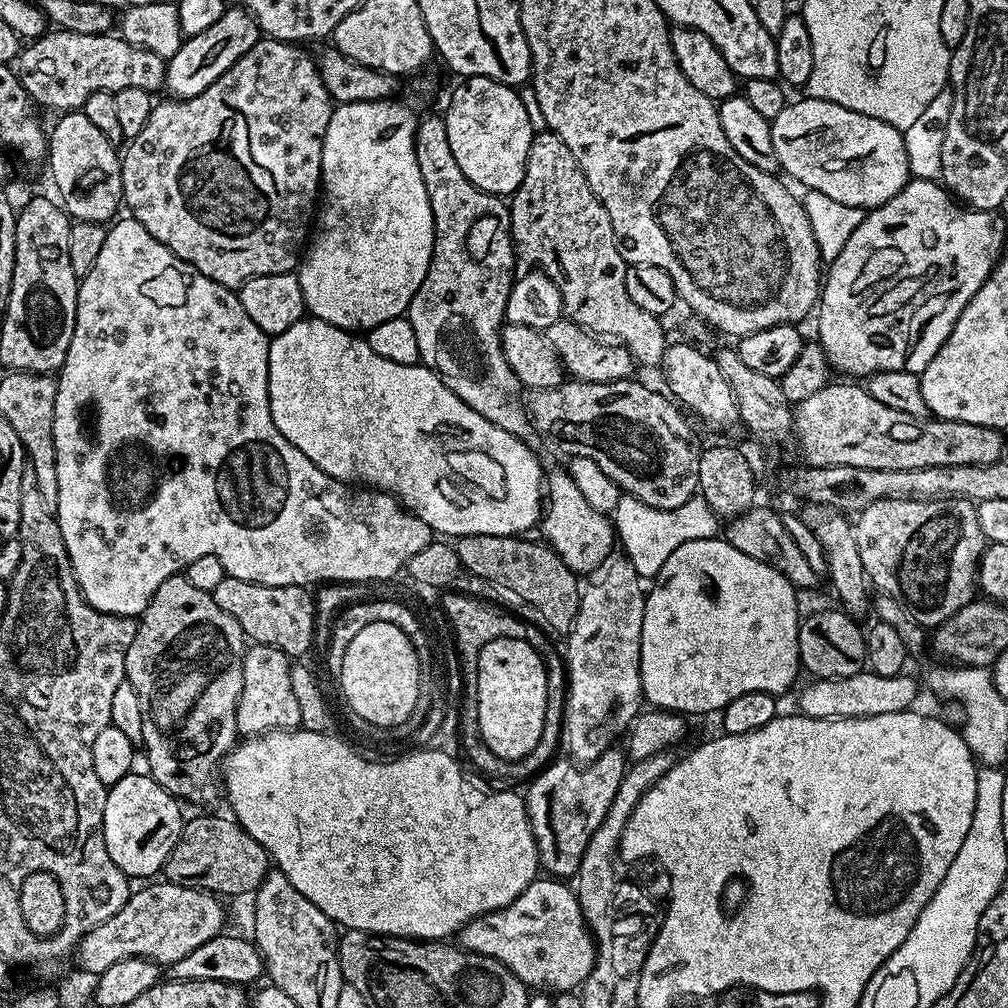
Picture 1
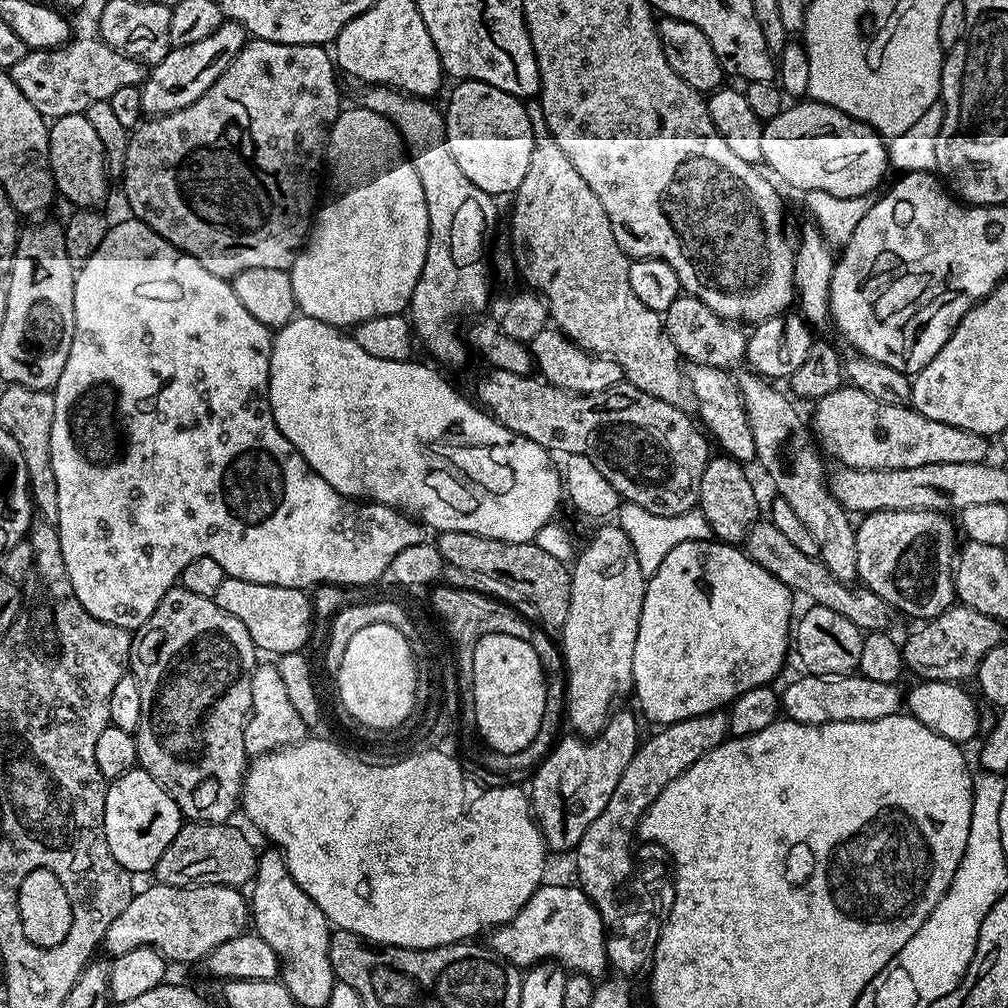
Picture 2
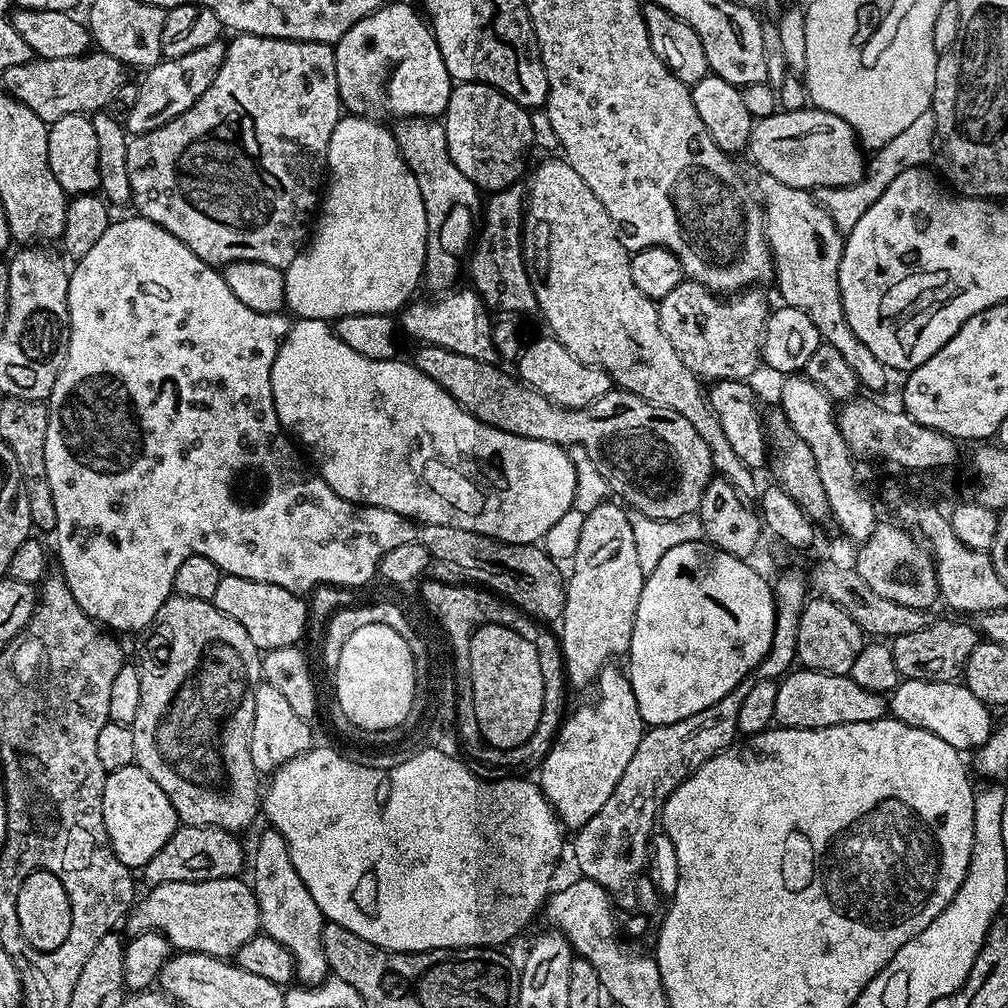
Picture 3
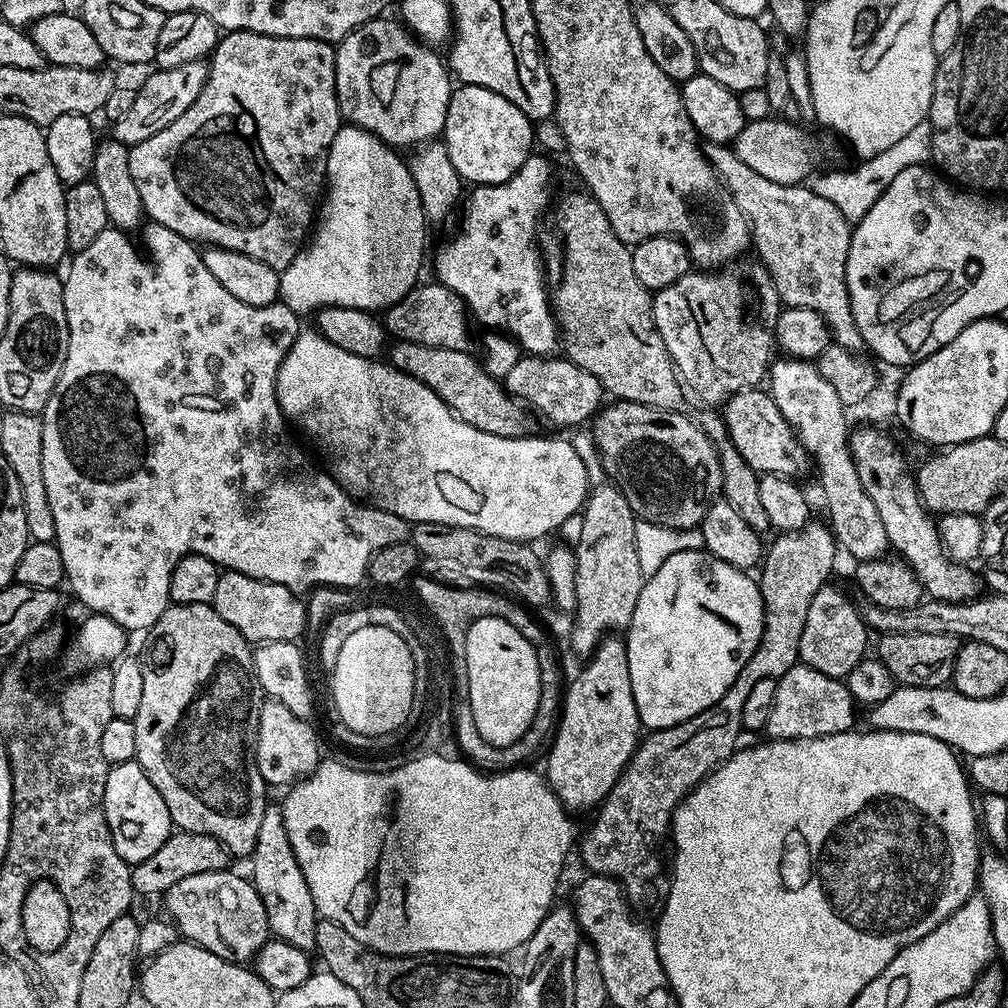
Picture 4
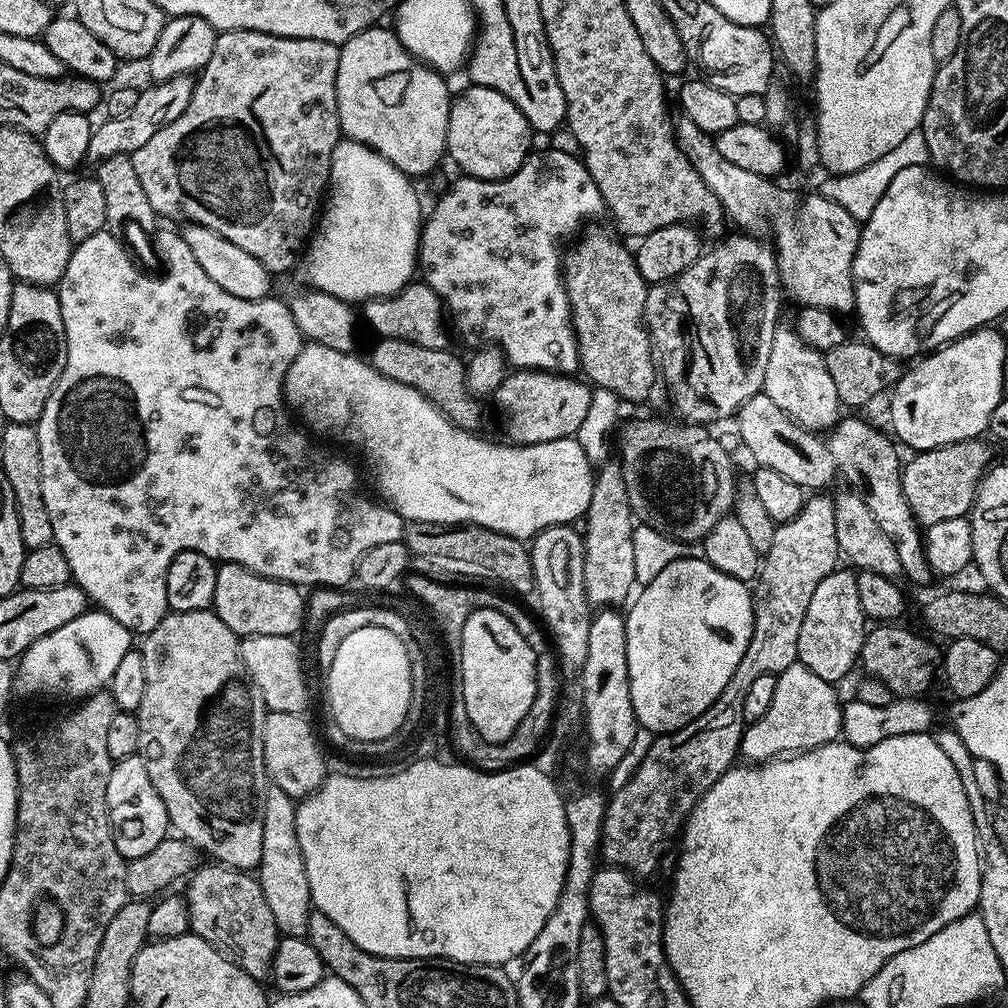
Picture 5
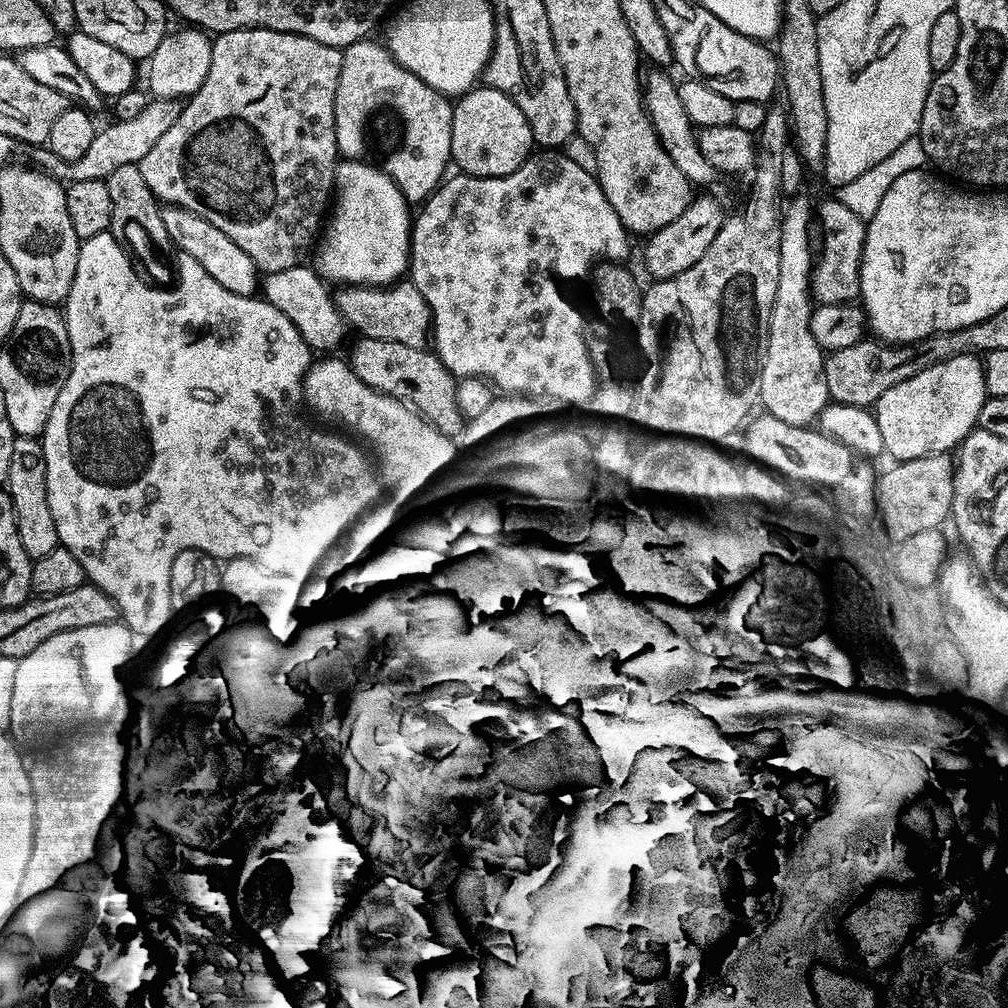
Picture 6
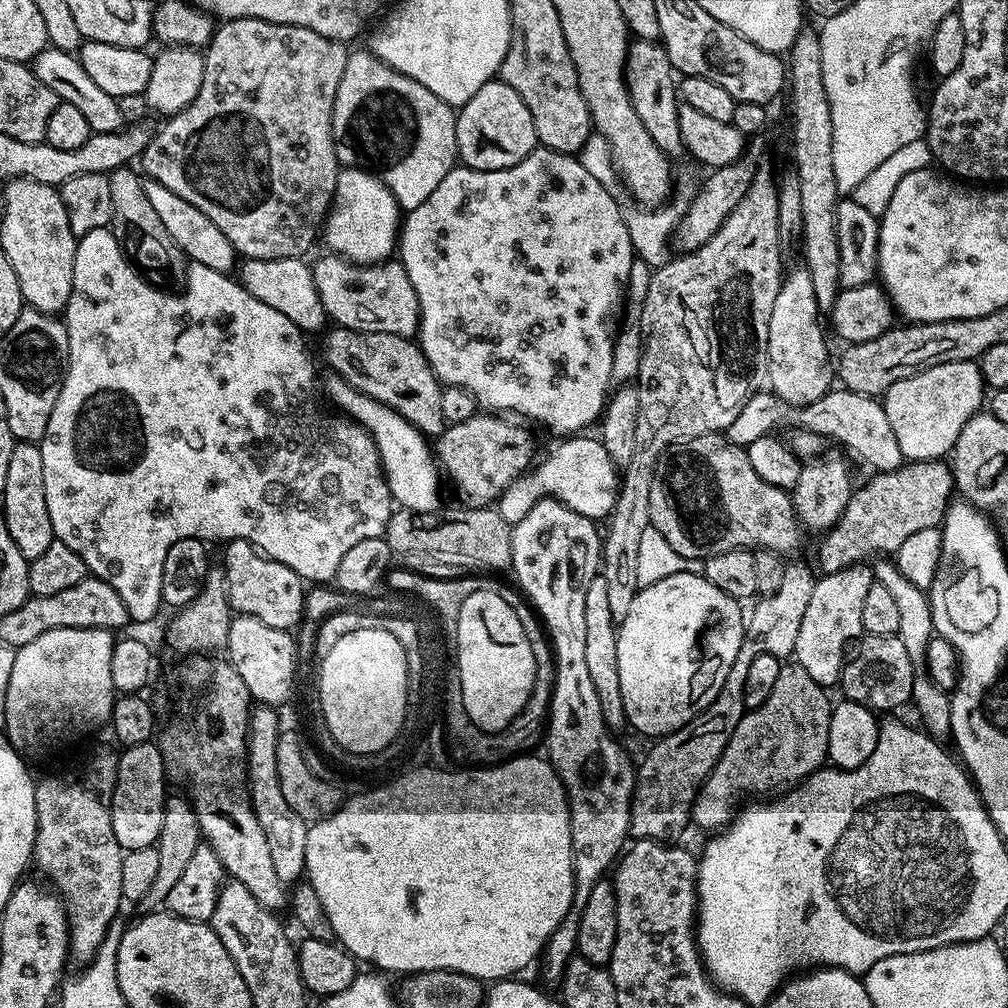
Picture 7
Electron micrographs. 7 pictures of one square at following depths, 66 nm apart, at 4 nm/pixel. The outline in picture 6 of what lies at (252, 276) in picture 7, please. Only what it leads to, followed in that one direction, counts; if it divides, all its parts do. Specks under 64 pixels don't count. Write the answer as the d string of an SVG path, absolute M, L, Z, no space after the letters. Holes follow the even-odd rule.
M298 262L292 268L280 268L277 272L269 272L262 280L263 299L274 306L274 310L282 310L290 322L302 334L309 349L316 354L332 354L344 340L346 325L342 314L336 309L333 293L328 293L329 285L322 279L315 267L303 268ZM264 288L264 292L263 292Z

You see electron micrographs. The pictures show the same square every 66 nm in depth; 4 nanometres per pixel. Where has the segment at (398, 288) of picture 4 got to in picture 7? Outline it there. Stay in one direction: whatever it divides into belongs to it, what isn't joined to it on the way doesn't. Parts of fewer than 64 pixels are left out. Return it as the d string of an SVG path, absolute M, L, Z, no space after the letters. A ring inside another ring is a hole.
M344 168L336 179L336 193L324 222L322 240L335 255L353 264L379 264L393 255L401 223L402 209L379 176L362 168Z

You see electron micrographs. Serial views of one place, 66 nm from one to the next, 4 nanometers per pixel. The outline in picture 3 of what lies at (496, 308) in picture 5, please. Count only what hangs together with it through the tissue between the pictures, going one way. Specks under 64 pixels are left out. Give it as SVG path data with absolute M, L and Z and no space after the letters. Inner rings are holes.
M513 186L510 188L502 188L491 193L492 196L489 198L487 197L486 200L486 207L483 209L482 212L482 224L484 220L484 229L479 229L478 235L475 237L474 240L474 247L471 249L470 252L470 260L472 256L472 281L470 281L471 287L480 295L481 301L489 309L495 310L495 308L501 308L501 313L504 314L516 314L512 312L528 312L533 311L536 308L536 295L534 294L534 290L532 289L532 283L530 282L530 278L528 277L528 271L526 270L526 266L524 265L524 241L522 239L524 234L524 205L526 203L526 192L523 187L520 186Z

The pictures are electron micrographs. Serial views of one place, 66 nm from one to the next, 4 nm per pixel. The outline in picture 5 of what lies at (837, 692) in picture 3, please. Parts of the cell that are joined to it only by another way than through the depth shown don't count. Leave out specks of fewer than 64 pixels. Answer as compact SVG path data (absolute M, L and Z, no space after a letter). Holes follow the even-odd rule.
M799 662L790 665L776 676L774 702L762 718L749 723L740 740L740 752L748 762L763 762L785 754L808 752L812 748L823 748L832 740L842 736L842 699L829 681L818 678L814 670Z

